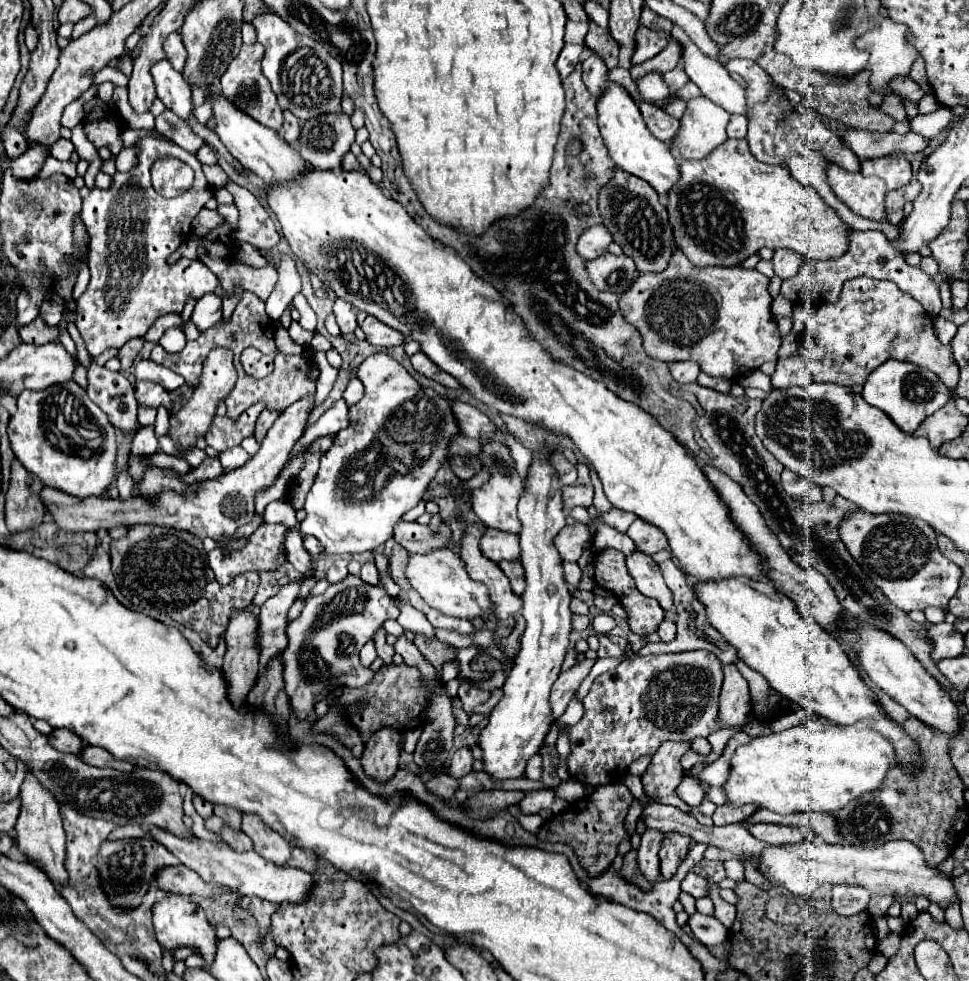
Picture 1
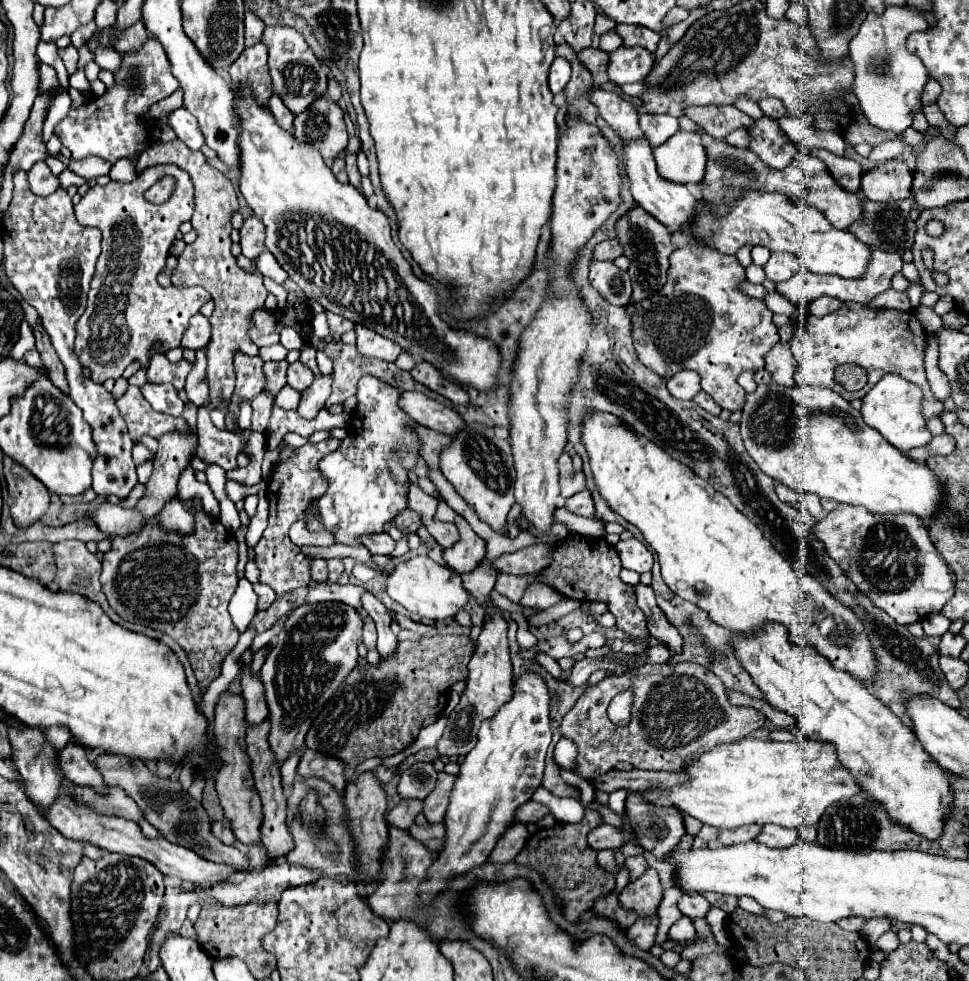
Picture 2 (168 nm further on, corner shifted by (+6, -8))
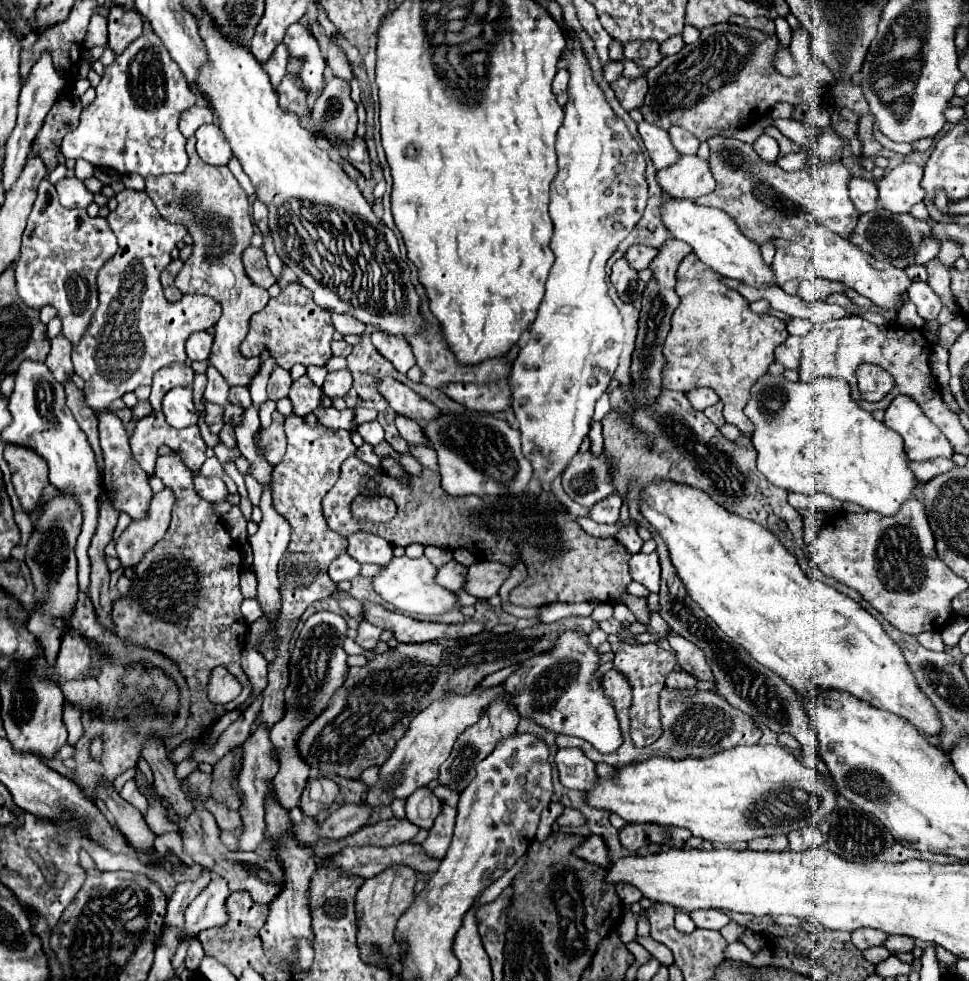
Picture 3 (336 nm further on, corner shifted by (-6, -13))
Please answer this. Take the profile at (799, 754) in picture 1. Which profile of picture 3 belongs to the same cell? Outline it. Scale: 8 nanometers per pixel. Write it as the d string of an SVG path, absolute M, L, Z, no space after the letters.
M754 744L736 746L732 750L718 752L708 758L652 758L642 764L626 766L618 770L618 778L600 778L596 788L586 792L588 804L594 808L610 810L622 816L626 822L654 822L660 826L682 826L694 836L710 842L748 842L758 836L788 834L796 828L818 826L826 822L836 806L838 792L832 784L832 776L820 776L812 768L804 766L794 754L780 744Z

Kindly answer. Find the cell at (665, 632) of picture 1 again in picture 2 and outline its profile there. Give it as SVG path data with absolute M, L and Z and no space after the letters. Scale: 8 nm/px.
M662 643L648 647L644 653L648 655L648 663L658 663L658 665L662 665L662 663L668 663L668 661L670 661L670 651L668 651L668 647L664 647Z

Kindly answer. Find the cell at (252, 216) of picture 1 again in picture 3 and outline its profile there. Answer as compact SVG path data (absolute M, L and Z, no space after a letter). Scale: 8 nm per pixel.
M258 200L252 206L252 218L254 218L256 226L260 228L262 236L268 236L270 234L270 228L268 228L268 208L262 202L258 202Z

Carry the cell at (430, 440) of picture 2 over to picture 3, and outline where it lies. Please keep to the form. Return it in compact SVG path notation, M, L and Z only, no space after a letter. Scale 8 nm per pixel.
M396 416L396 426L400 430L400 436L412 444L412 446L430 446L428 440L424 440L424 428L416 424L414 420L408 420L406 416Z

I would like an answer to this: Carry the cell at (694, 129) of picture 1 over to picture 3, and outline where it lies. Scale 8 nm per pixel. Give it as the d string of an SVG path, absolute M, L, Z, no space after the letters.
M678 156L676 164L660 170L656 174L658 184L672 198L688 198L696 200L714 188L714 176L710 172L710 164L704 158Z

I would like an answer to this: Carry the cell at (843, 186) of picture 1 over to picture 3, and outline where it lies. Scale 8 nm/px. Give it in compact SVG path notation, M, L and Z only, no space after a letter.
M712 136L708 144L716 188L696 202L728 212L740 232L752 242L764 244L770 238L788 240L810 224L820 224L842 238L848 238L856 228L858 212L848 196L850 172L842 162L830 162L820 168L804 166L802 170L786 172L776 162L768 164L760 160L752 144L724 136Z

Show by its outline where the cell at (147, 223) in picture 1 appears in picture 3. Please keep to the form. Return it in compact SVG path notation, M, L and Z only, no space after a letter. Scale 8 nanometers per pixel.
M122 190L118 196L116 196L116 200L118 200L118 206L116 206L116 210L112 210L110 214L108 214L108 224L110 224L110 228L112 228L112 232L116 234L116 238L118 238L118 244L120 244L120 252L116 252L114 254L114 258L110 258L104 266L102 266L102 270L98 272L98 294L100 294L100 306L98 306L98 310L96 310L96 314L94 314L94 318L92 318L92 324L90 324L90 328L86 330L86 334L84 334L84 338L82 338L82 342L72 350L72 362L74 362L74 372L80 376L80 378L84 378L86 380L86 386L84 386L84 396L86 396L86 402L88 402L88 406L92 408L92 410L104 410L104 408L108 408L114 400L118 400L118 398L122 398L122 394L126 394L126 392L134 392L136 390L136 386L140 386L140 384L152 384L152 378L154 378L154 372L156 370L160 370L160 368L164 368L164 366L168 366L168 364L174 364L174 362L186 362L186 348L184 348L184 344L186 344L186 340L188 340L188 336L192 334L192 332L196 332L196 330L206 330L206 328L212 328L214 324L216 324L216 320L220 318L220 312L222 312L222 306L214 300L214 298L210 298L208 295L200 295L200 294L183 294L182 298L177 302L168 302L166 298L164 298L164 294L162 294L162 284L160 284L160 274L162 274L162 270L172 262L172 258L170 258L170 252L178 246L178 242L188 234L188 228L184 226L184 224L172 224L172 222L168 222L168 220L164 220L158 212L156 212L156 206L152 204L152 200L150 200L150 196L146 194L146 192L138 192L138 190Z

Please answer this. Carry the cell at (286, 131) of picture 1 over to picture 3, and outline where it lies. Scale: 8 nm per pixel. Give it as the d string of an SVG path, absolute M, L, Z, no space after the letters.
M284 76L276 92L278 92L278 104L282 110L292 112L298 118L306 118L310 114L310 108L306 104L306 92L294 82L292 76Z

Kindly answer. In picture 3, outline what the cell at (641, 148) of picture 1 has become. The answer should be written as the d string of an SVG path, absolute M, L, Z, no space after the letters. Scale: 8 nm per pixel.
M662 194L660 214L664 226L670 230L670 236L690 244L694 254L718 274L726 278L742 280L748 286L774 284L774 272L762 262L760 246L748 240L726 212L720 212L718 208L710 208L710 206L700 206L692 200L676 200L668 194Z

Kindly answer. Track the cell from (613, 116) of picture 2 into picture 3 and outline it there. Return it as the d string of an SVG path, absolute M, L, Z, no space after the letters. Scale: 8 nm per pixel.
M642 120L642 122L638 122L638 132L642 136L642 142L644 142L656 170L662 170L678 160L678 152L676 152L676 148L672 148L672 142L670 142L670 136L666 130Z

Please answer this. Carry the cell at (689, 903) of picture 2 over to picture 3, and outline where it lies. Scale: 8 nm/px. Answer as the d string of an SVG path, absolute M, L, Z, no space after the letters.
M696 910L690 912L690 918L694 920L696 928L712 928L712 930L720 930L730 922L730 918L720 910Z

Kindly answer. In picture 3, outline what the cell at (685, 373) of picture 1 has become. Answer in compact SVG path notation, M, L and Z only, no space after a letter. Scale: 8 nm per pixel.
M694 388L692 392L686 394L686 398L690 400L690 404L696 408L696 410L704 410L712 404L716 404L720 398L716 396L716 392L712 392L710 388Z

